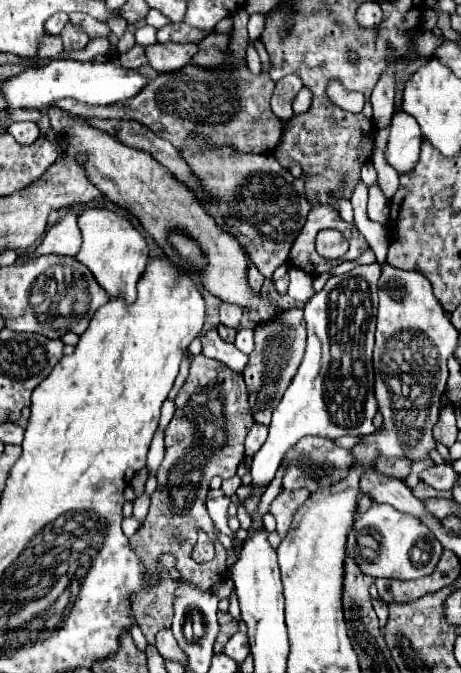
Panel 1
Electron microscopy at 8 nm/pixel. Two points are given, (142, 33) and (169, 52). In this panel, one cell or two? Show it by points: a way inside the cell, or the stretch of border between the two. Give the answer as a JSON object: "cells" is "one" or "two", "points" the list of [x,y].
{"cells":"two","points":[[146,47],[150,46],[151,44],[154,44],[156,41]]}

